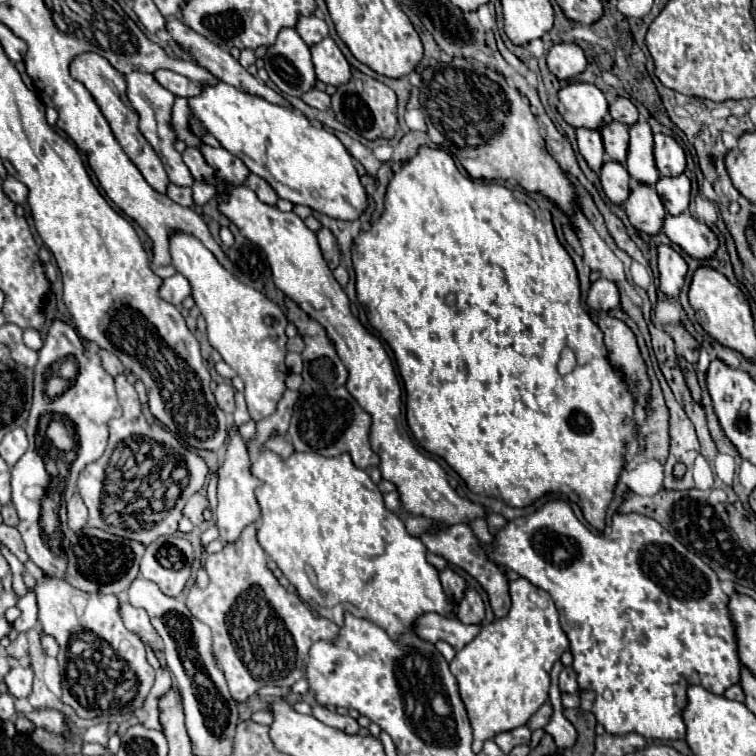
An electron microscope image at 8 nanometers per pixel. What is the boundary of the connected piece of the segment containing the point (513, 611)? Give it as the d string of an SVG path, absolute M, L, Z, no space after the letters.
M519 577L509 583L509 593L509 613L485 623L479 635L457 651L451 661L451 673L457 677L473 729L473 751L479 751L485 739L525 725L547 701L551 667L569 649L569 639L559 625L555 603L547 591Z

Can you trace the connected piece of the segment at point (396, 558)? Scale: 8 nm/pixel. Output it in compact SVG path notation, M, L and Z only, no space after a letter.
M263 449L257 459L251 463L249 467L251 475L255 475L257 479L263 481L263 485L257 487L257 501L259 501L259 507L261 507L261 525L259 525L259 531L257 531L257 539L259 539L259 545L265 549L265 553L277 563L277 567L283 571L283 575L289 579L289 583L297 589L299 597L313 609L317 611L321 617L337 623L341 627L341 619L345 615L345 611L349 611L351 615L359 617L359 619L369 619L373 623L377 623L379 627L387 629L389 635L401 635L401 633L407 633L411 631L411 625L413 625L413 619L421 617L423 613L439 613L439 615L445 615L445 617L451 617L453 615L453 603L451 599L443 593L443 587L441 587L441 581L439 581L439 575L437 575L437 569L431 567L425 559L425 545L417 539L417 537L411 537L405 529L405 523L401 521L401 517L397 513L391 513L385 505L383 505L383 495L379 491L379 487L371 481L371 477L367 475L367 471L359 469L353 465L351 461L351 455L349 453L341 453L337 457L323 457L323 455L317 455L317 453L299 453L299 451L293 451L287 459L281 459L281 455L277 455L275 451L269 451L269 449Z

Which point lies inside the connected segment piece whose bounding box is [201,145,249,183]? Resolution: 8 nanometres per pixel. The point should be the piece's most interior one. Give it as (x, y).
(230, 167)

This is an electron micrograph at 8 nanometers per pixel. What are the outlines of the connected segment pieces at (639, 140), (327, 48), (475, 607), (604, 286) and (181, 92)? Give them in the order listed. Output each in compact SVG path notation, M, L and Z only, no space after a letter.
M643 121L637 123L637 127L629 127L629 159L627 159L627 171L629 175L641 183L653 187L659 181L659 171L653 159L653 135L651 127Z
M325 37L323 41L311 45L309 49L313 57L315 75L319 81L335 87L349 81L351 67L331 37Z
M467 589L459 609L457 609L457 619L461 623L469 623L469 625L481 625L485 619L485 607L483 607L483 599L479 597L479 593L475 589Z
M597 279L587 295L587 305L595 311L611 311L619 305L619 289L609 279Z
M157 69L153 73L153 77L155 77L155 81L159 85L169 89L177 97L193 97L193 95L197 95L197 83L187 79L187 77L183 77L183 75L179 75L179 73L175 73L175 71Z

